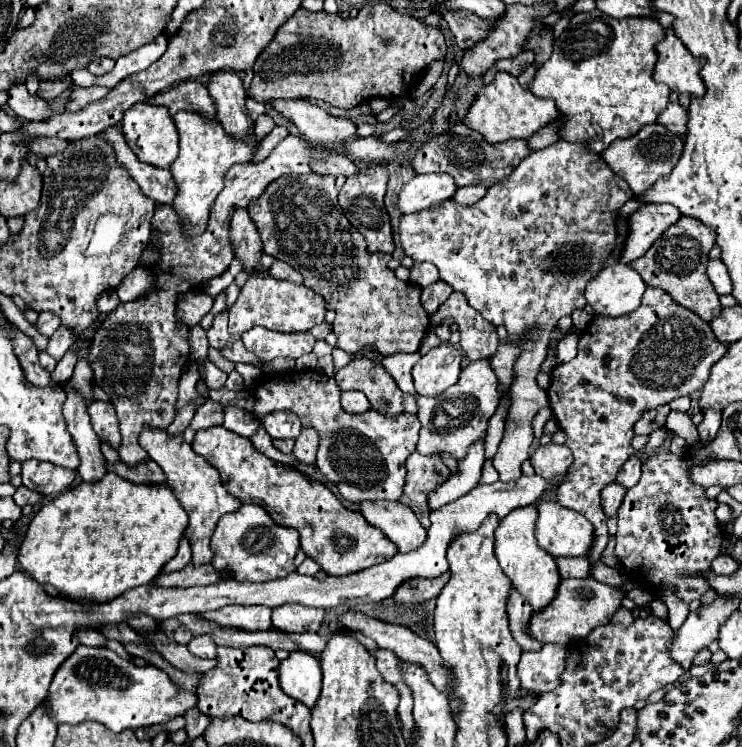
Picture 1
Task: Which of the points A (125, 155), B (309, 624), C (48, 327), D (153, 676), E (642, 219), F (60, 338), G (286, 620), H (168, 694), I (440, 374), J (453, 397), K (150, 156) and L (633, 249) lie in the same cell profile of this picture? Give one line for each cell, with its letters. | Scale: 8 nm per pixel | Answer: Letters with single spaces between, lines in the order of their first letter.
A
B G
C
D H
E L
F
I
J
K

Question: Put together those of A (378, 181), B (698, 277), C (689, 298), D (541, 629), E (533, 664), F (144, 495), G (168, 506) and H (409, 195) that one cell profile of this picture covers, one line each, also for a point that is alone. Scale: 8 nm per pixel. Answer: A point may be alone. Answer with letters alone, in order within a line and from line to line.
A
B C
D
E
F G
H

